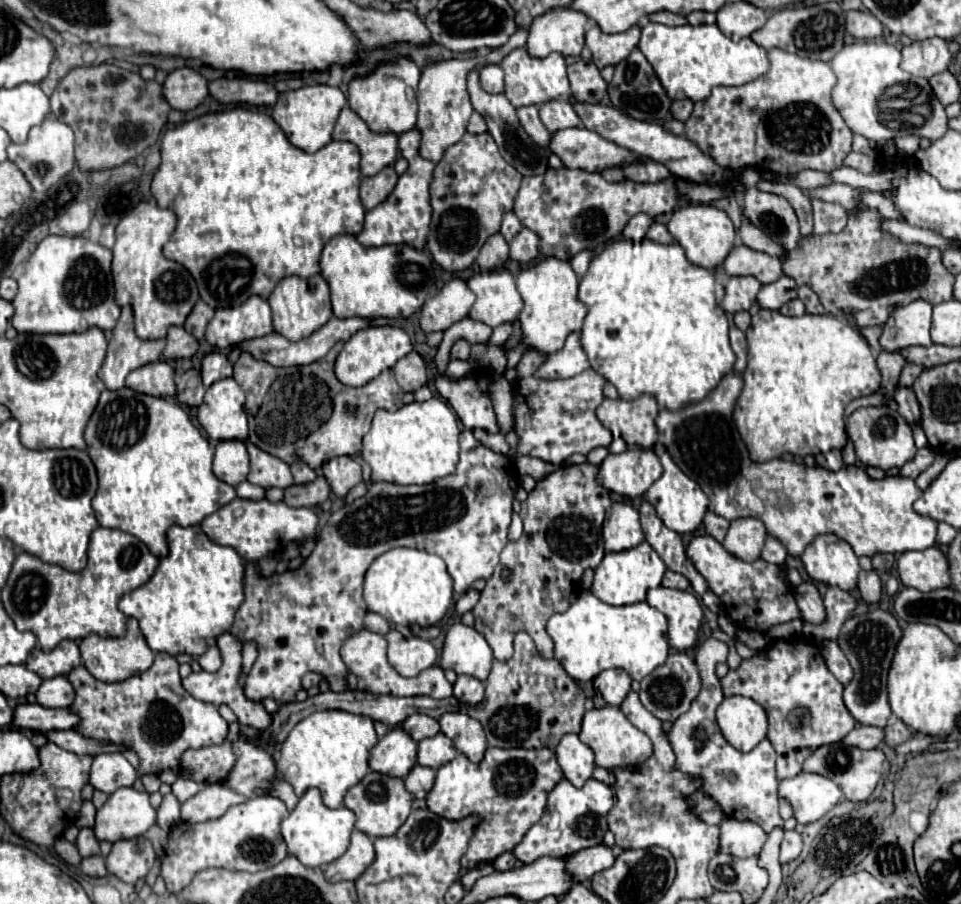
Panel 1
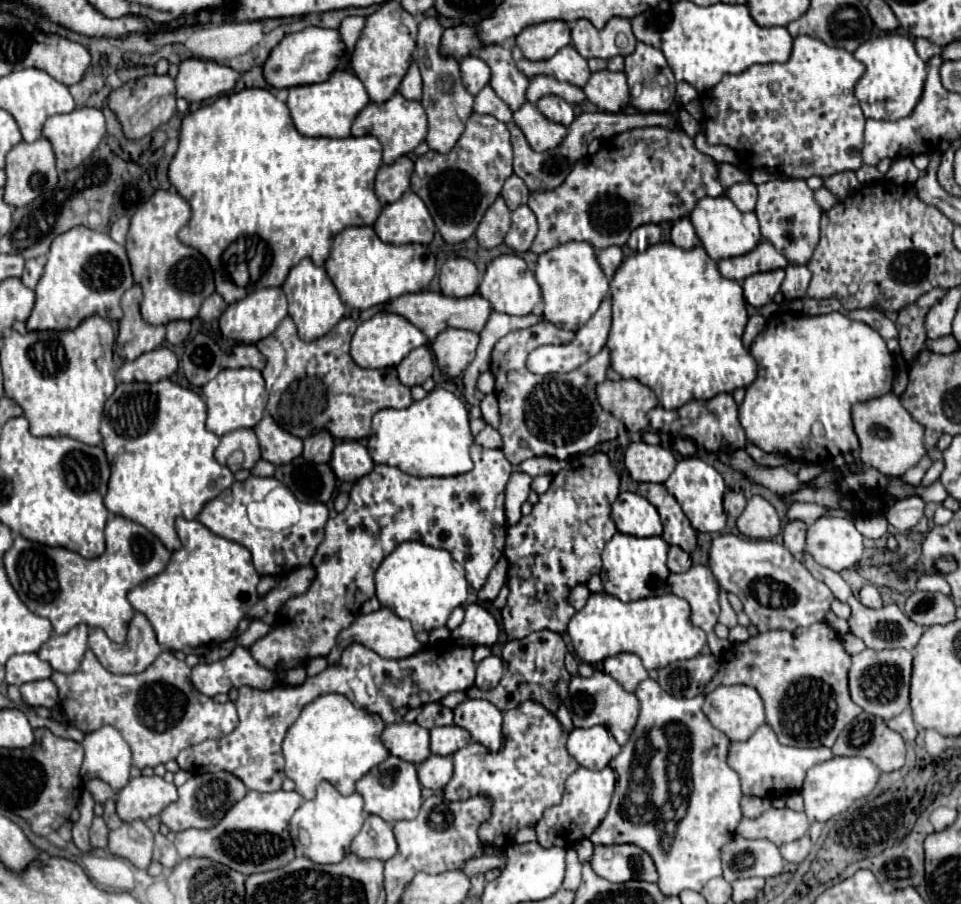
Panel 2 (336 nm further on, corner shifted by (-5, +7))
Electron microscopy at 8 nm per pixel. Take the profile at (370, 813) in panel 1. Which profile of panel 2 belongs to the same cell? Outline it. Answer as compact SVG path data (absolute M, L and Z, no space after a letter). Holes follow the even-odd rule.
M390 755L384 763L370 769L358 783L356 791L364 797L364 811L382 817L388 823L396 823L402 819L414 819L422 807L422 785L416 775L416 767L400 757Z

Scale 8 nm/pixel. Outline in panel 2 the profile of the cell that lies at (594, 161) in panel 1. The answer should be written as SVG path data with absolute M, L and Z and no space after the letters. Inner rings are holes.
M528 101L520 109L514 111L512 121L516 123L516 127L520 127L520 131L524 133L524 137L528 139L528 143L536 151L554 149L566 137L566 127L564 125L548 121L538 111L538 107L532 105L532 103L528 103Z

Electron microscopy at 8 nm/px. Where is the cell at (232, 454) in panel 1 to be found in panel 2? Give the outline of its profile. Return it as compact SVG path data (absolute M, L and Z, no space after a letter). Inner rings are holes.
M236 429L236 433L226 433L224 437L220 437L220 445L216 447L216 453L214 453L216 461L220 465L226 465L226 459L234 451L244 453L244 461L240 467L252 469L252 465L260 459L260 445L254 429Z

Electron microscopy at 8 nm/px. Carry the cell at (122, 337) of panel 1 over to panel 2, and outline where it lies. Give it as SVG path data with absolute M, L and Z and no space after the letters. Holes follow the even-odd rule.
M132 285L132 289L128 289L120 301L124 317L120 321L114 353L124 361L134 361L138 355L148 353L164 343L166 327L148 325L140 315L140 303L142 303L140 285Z

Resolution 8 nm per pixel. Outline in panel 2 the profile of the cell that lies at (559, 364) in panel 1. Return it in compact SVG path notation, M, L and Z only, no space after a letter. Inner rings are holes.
M610 295L602 301L600 309L592 315L592 319L582 327L578 329L574 341L570 345L544 345L544 347L538 347L530 353L528 357L528 369L532 373L540 373L540 375L546 375L546 373L568 373L572 369L576 369L578 365L582 365L584 361L588 361L590 357L594 357L608 341L608 333L610 333L610 321L612 321L612 301L610 301Z

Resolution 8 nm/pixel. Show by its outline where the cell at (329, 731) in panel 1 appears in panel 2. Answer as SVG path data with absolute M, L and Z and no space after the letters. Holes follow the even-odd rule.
M328 693L318 697L302 709L298 721L286 733L282 743L286 777L296 783L296 791L304 799L316 795L320 781L330 781L342 795L352 795L356 781L390 755L380 741L384 727L384 721L376 713L354 707L344 695Z

